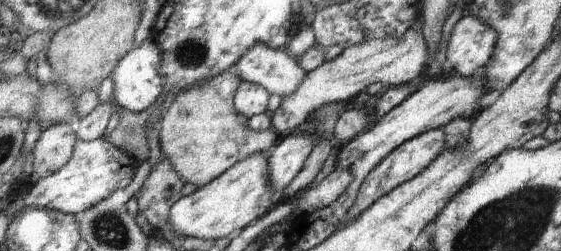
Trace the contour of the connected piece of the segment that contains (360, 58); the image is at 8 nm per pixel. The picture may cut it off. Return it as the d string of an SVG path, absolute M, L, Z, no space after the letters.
M419 16L414 27L402 37L376 39L360 45L346 48L337 58L325 62L319 69L308 72L303 84L296 93L282 99L272 116L273 127L278 135L284 136L300 129L315 112L324 106L354 99L360 92L365 92L368 85L382 83L396 87L406 86L425 73L432 61L429 47L423 34L423 17Z

